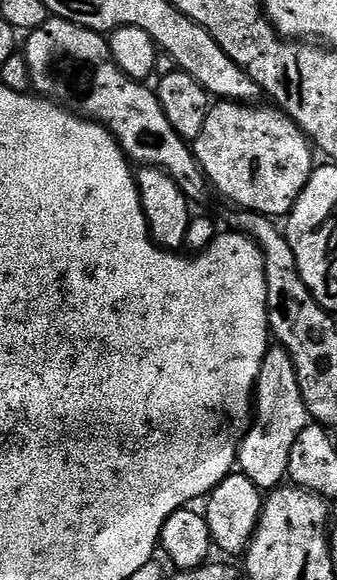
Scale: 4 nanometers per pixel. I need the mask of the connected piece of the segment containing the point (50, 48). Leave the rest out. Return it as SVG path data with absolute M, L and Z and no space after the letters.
M51 17L40 25L40 29L29 32L24 47L25 43L30 86L41 98L55 102L67 111L77 112L84 119L101 123L122 146L127 160L167 171L191 204L198 205L212 195L212 188L191 144L168 125L168 117L164 117L164 109L160 109L157 94L151 88L149 91L145 82L129 79L118 68L103 32Z

